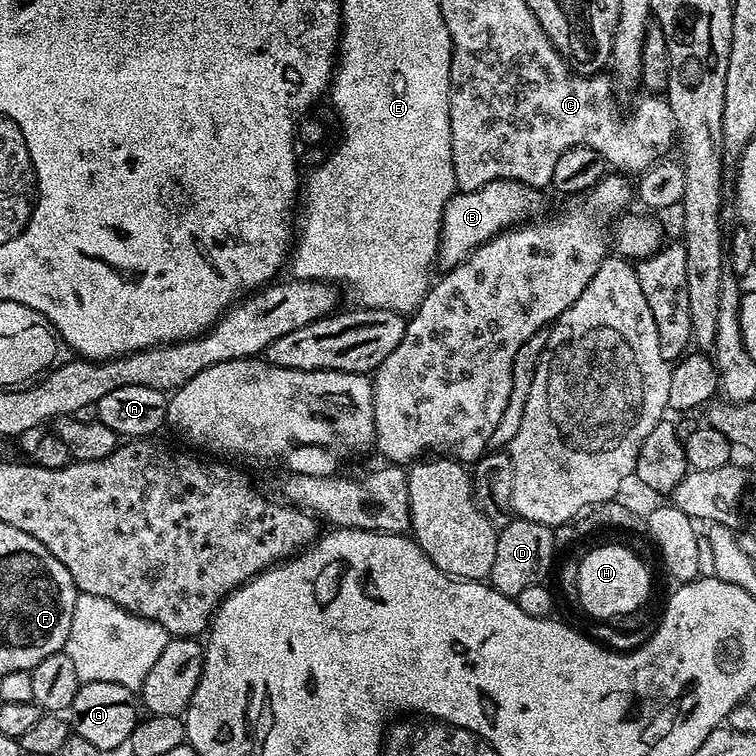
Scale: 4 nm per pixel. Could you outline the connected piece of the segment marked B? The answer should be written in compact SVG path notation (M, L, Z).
M495 180L473 192L457 191L446 202L440 223L439 267L444 270L457 268L475 248L481 248L498 233L539 217L536 215L544 208L544 195L541 189L517 180Z

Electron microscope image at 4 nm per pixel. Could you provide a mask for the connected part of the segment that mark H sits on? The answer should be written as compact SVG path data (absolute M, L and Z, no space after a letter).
M600 544L579 557L578 604L596 622L612 622L615 616L628 616L648 600L652 592L652 576L644 560L624 544Z

